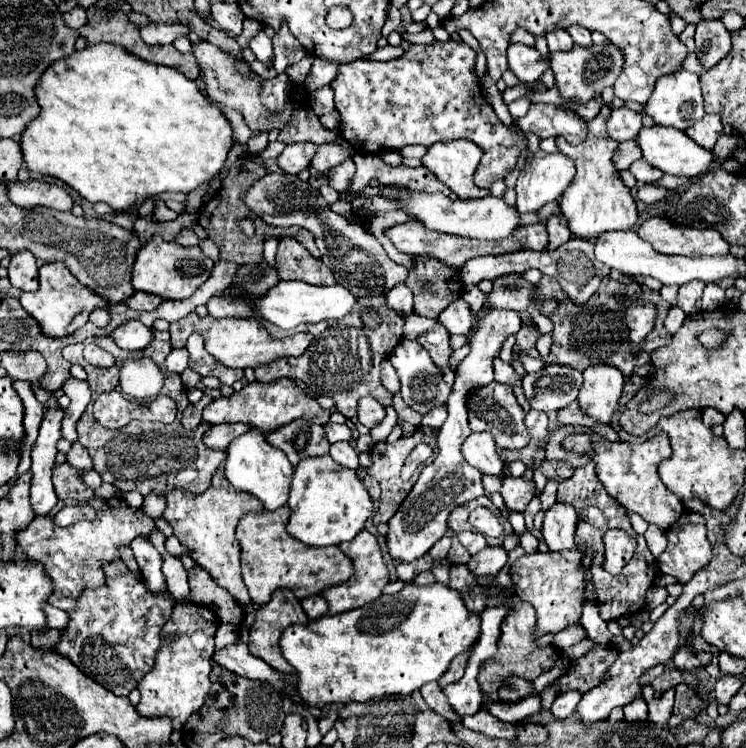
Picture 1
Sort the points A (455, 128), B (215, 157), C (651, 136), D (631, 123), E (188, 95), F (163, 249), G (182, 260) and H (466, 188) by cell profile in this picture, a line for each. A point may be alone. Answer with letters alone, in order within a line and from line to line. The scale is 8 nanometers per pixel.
A
B E
C
D
F G
H

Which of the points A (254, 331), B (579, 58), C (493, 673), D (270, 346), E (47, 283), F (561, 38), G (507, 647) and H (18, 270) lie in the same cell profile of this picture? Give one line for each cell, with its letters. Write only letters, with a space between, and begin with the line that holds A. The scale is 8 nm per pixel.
A D
B
C G
E
F
H

